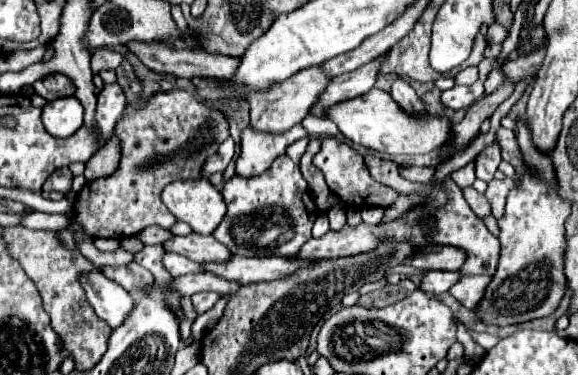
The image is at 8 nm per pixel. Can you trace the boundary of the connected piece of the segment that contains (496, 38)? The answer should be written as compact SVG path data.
M495 22L488 28L486 38L488 44L492 45L502 43L507 36L508 32L506 29L499 23Z

